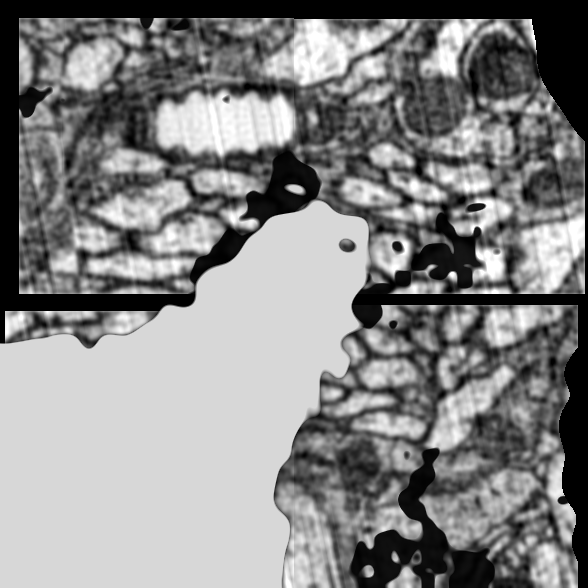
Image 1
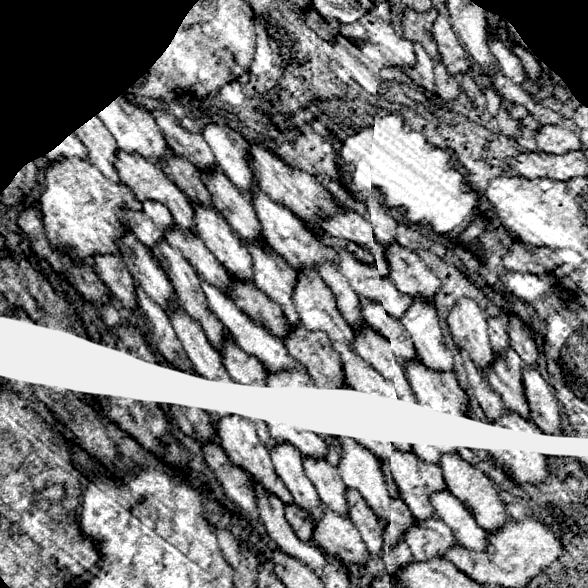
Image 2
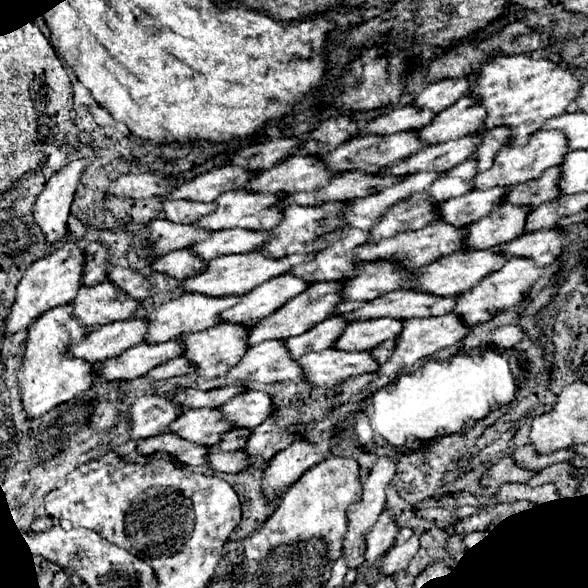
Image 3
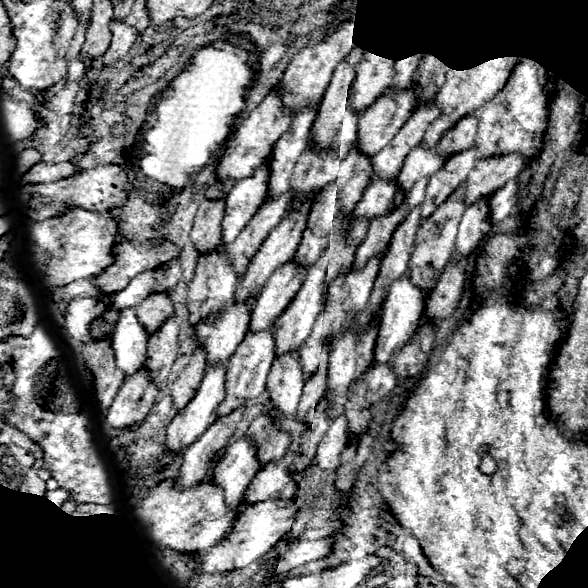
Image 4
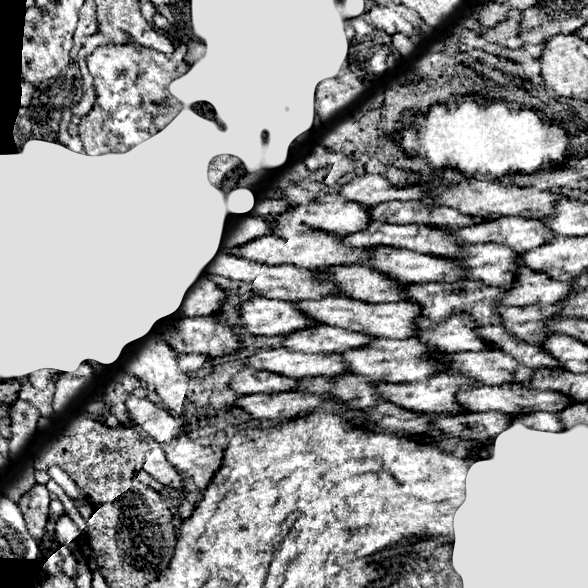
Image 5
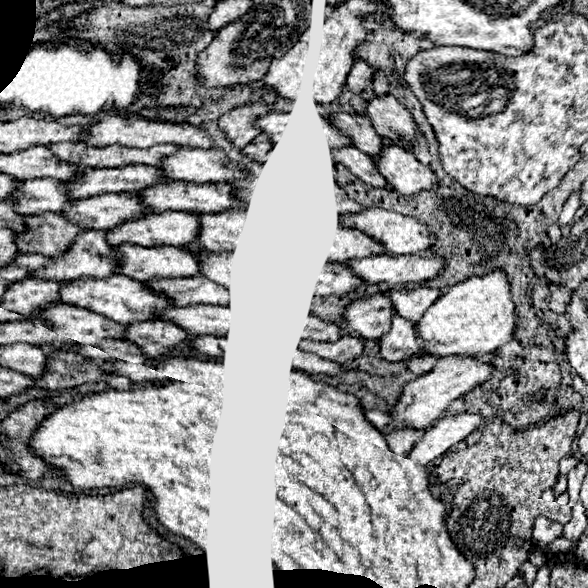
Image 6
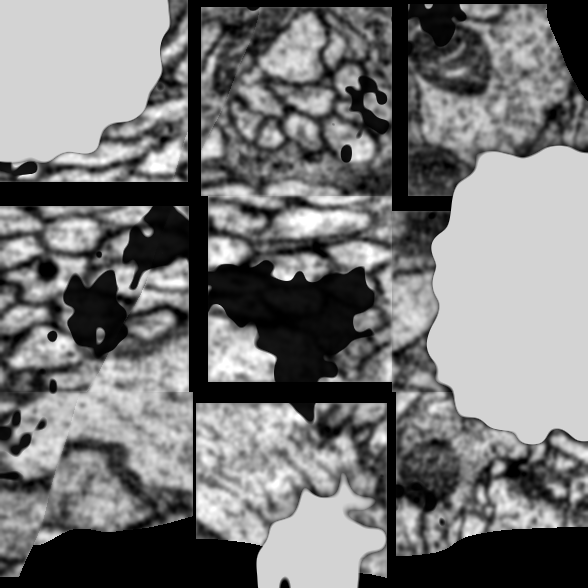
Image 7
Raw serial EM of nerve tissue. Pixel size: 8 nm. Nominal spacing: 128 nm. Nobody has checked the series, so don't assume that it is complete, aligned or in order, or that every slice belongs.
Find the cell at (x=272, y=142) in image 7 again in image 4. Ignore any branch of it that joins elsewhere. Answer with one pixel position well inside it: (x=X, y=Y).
(x=165, y=277)

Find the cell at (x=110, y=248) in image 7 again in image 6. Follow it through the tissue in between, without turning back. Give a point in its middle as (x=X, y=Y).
(x=153, y=228)

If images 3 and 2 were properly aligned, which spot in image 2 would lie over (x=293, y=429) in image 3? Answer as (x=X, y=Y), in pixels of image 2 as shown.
(x=463, y=260)

